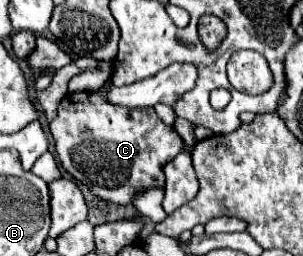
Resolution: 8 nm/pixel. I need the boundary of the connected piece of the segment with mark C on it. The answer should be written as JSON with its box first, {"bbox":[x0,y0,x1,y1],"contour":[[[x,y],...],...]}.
{"bbox":[51,92,183,204],"contour":[[[95,92],[67,94],[61,102],[59,116],[51,122],[51,134],[55,138],[55,148],[61,166],[77,182],[85,184],[95,196],[115,204],[129,204],[133,200],[133,194],[141,188],[165,186],[163,166],[183,150],[183,140],[179,138],[175,128],[165,126],[153,108],[129,110],[129,108],[113,106],[105,100],[105,96],[97,96]]]}

